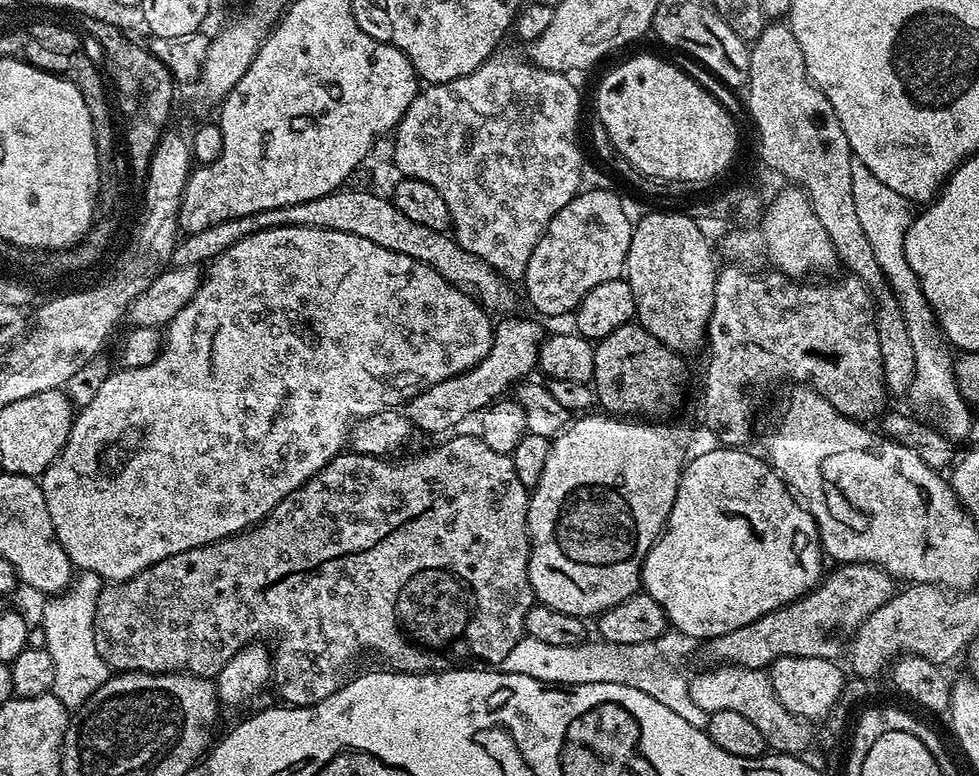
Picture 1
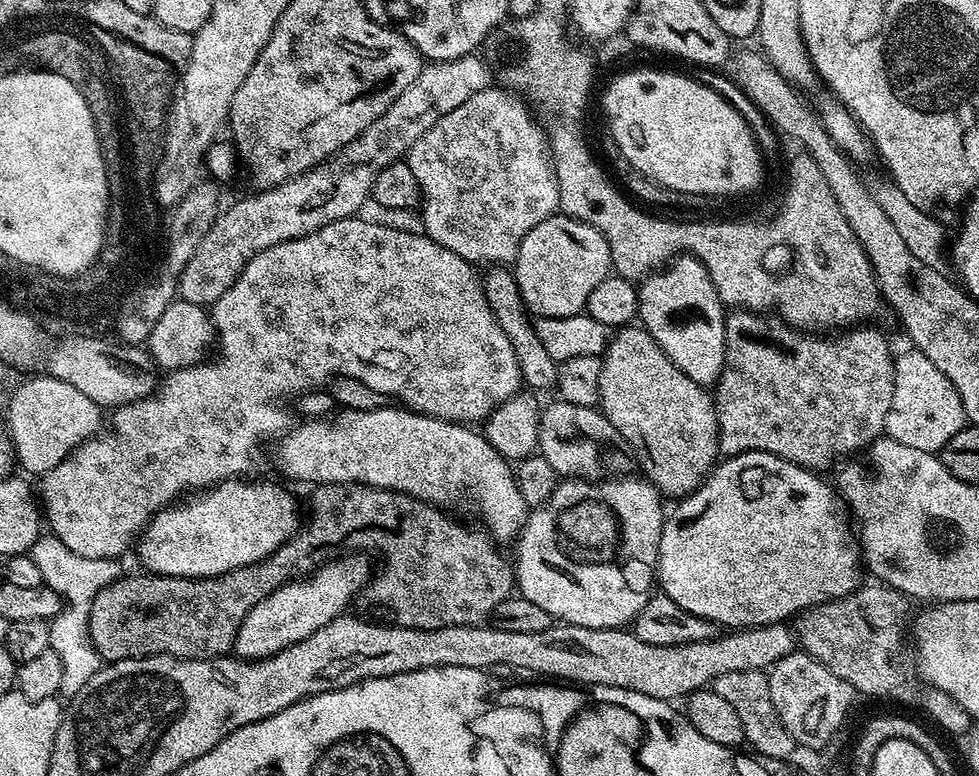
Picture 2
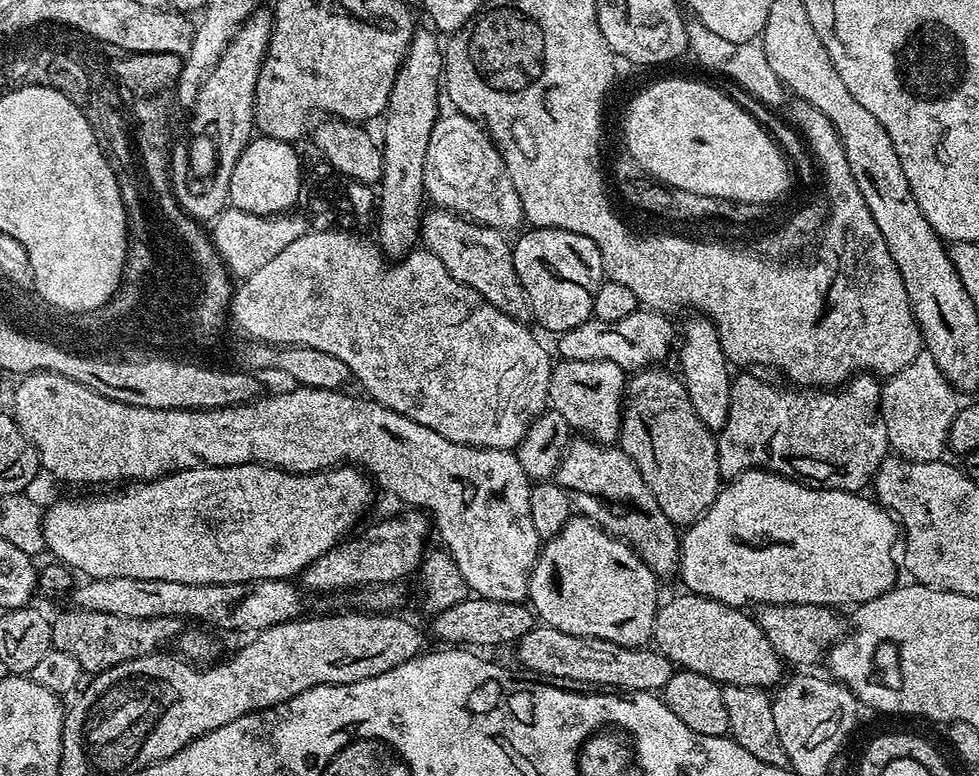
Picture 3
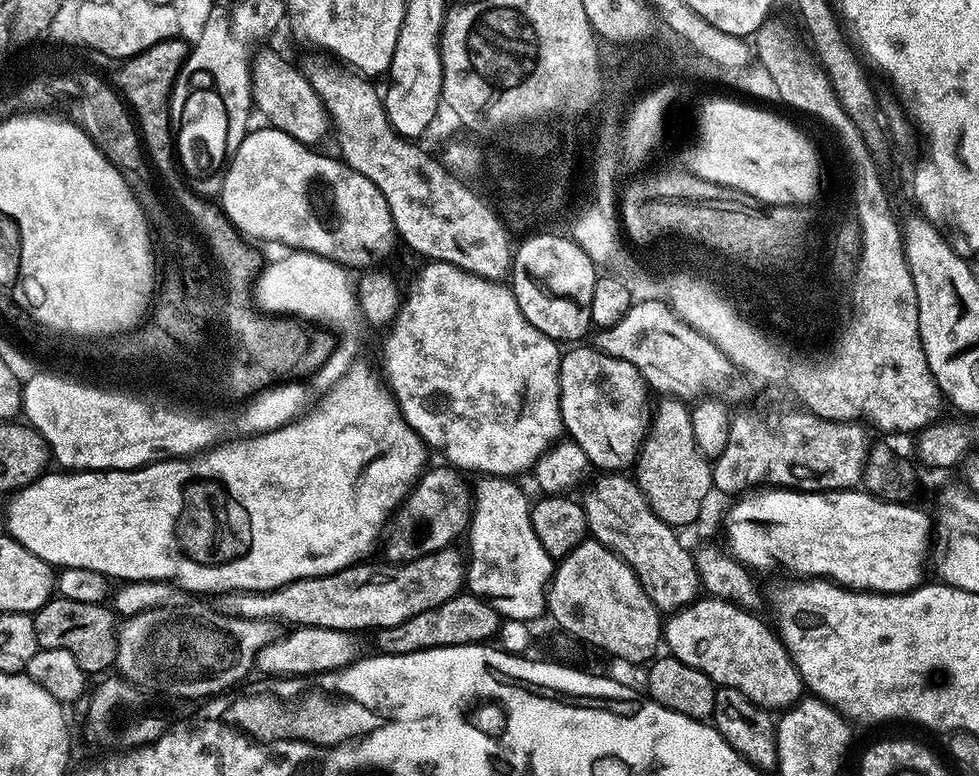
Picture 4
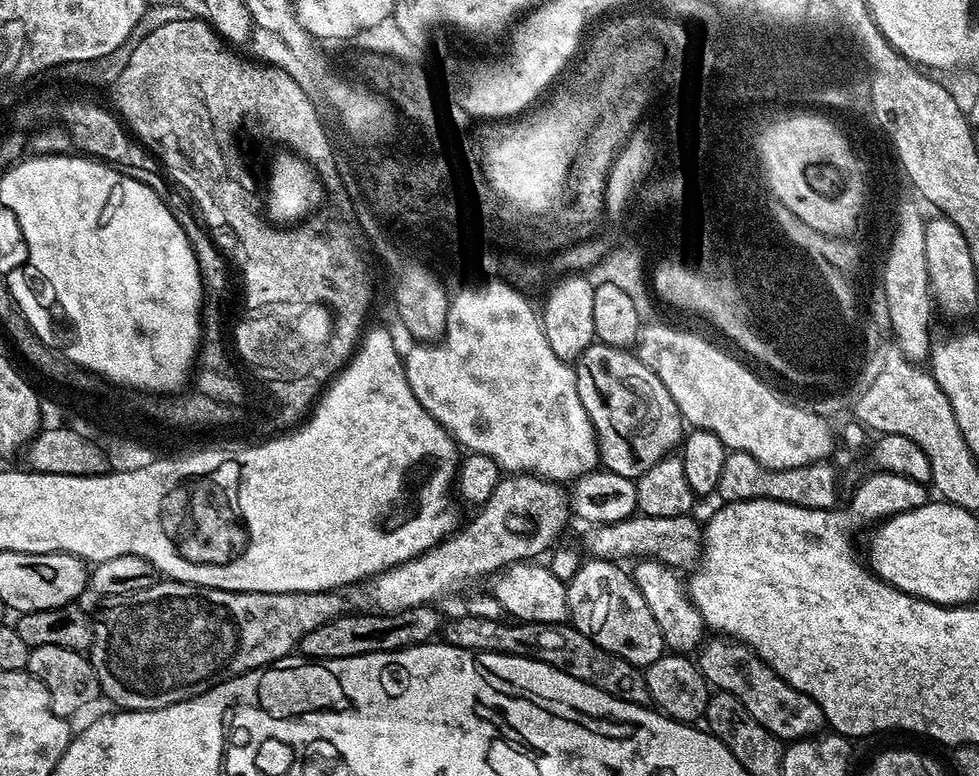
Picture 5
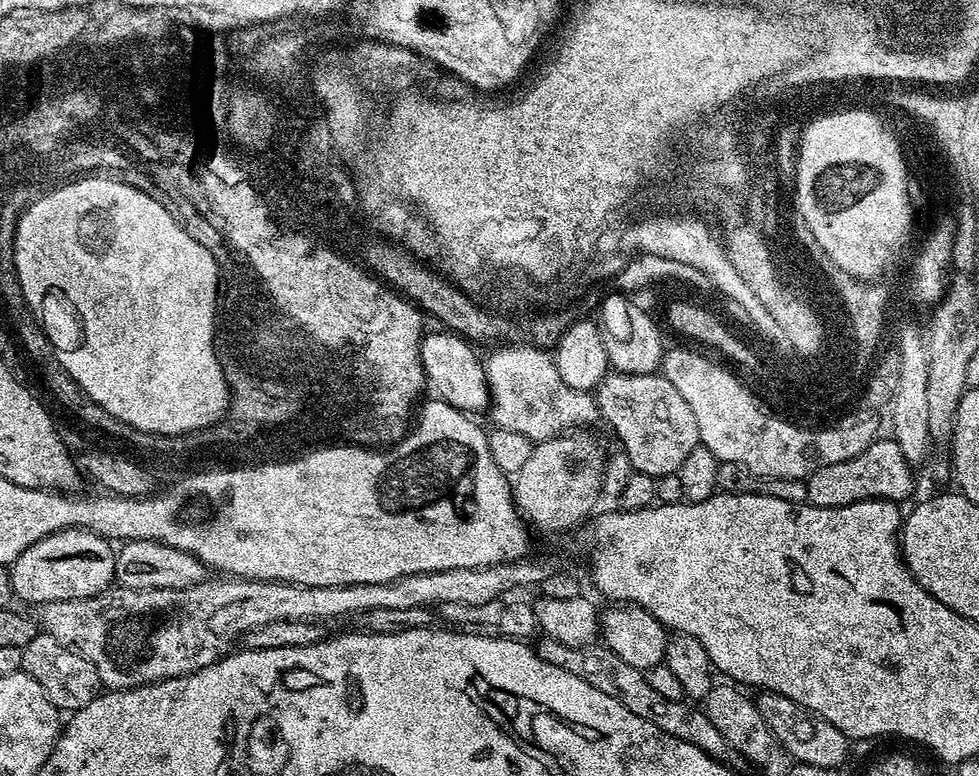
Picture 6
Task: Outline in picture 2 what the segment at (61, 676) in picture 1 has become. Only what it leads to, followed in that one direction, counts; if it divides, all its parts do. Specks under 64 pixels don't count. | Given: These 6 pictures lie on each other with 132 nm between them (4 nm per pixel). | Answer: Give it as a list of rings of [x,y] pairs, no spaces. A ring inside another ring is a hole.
[[[51,534],[41,535],[29,549],[28,555],[41,571],[44,586],[60,595],[64,603],[60,613],[48,625],[48,647],[54,650],[54,654],[58,654],[58,659],[62,662],[60,696],[71,698],[78,694],[78,690],[82,690],[82,686],[86,686],[86,682],[90,682],[90,678],[94,678],[94,674],[98,674],[102,666],[100,656],[89,638],[88,615],[92,609],[92,599],[97,593],[103,591],[105,586],[112,585],[124,574],[120,564],[122,562],[118,558],[85,558],[67,549],[61,539]]]

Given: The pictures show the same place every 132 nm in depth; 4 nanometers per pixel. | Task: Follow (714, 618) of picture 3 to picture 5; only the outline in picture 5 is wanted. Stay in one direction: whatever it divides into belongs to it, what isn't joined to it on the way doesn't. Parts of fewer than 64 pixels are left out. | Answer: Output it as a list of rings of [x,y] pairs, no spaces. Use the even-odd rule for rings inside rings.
[[[720,634],[713,635],[711,638],[705,639],[698,649],[700,673],[713,689],[737,696],[742,706],[746,706],[746,710],[750,710],[750,714],[754,714],[754,718],[758,718],[758,722],[762,722],[762,726],[770,730],[770,734],[777,736],[781,742],[791,742],[817,735],[825,727],[824,711],[820,709],[818,702],[814,702],[814,698],[810,698],[806,693],[791,688],[753,648]]]

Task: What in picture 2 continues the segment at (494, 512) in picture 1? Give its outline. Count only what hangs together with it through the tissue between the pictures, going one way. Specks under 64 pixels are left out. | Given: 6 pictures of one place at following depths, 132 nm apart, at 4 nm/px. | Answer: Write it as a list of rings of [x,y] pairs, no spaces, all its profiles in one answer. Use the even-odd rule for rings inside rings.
[[[318,484],[311,489],[312,497],[308,500],[308,512],[306,508],[306,519],[296,529],[296,533],[287,540],[274,554],[254,562],[250,566],[242,566],[238,570],[230,570],[221,576],[207,576],[206,578],[186,578],[185,576],[158,576],[155,574],[143,574],[144,576],[129,576],[124,574],[112,585],[105,586],[104,590],[97,593],[92,599],[92,609],[88,615],[88,634],[92,640],[96,653],[101,661],[111,662],[113,660],[137,660],[139,656],[173,656],[179,660],[214,660],[218,656],[227,656],[232,652],[232,643],[238,634],[238,626],[242,626],[242,618],[250,614],[250,610],[262,598],[268,594],[274,594],[280,586],[290,583],[292,580],[299,580],[312,575],[317,568],[327,564],[337,557],[350,552],[361,554],[373,554],[381,552],[384,555],[384,569],[377,571],[369,580],[368,585],[362,593],[362,601],[373,612],[371,615],[377,621],[385,624],[394,624],[398,628],[417,628],[418,630],[438,630],[446,626],[462,626],[463,624],[483,624],[495,613],[496,607],[507,600],[514,592],[514,564],[500,553],[501,545],[483,527],[467,528],[456,520],[451,520],[445,509],[437,508],[434,504],[428,504],[425,500],[415,500],[401,492],[392,492],[389,488],[375,488],[369,484]]]

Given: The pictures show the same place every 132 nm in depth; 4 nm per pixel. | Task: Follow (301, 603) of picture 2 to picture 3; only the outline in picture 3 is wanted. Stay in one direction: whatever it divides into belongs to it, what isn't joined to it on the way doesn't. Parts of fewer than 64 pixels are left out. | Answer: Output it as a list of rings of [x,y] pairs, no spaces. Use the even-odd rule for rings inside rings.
[[[404,510],[401,516],[380,520],[365,532],[349,535],[302,573],[302,581],[312,590],[328,592],[336,588],[359,590],[374,584],[394,584],[417,571],[426,555],[424,539],[430,532],[430,520],[423,511]]]

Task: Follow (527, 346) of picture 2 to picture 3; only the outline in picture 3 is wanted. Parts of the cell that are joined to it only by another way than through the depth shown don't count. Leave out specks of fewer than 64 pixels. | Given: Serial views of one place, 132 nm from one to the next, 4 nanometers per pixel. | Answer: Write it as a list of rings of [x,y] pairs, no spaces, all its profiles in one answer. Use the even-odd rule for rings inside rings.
[[[433,207],[425,211],[420,221],[423,247],[436,255],[451,276],[482,294],[482,298],[486,298],[490,306],[502,310],[502,314],[528,322],[533,319],[530,298],[518,278],[518,270],[514,270],[512,244],[504,236],[507,235],[499,228],[477,224],[445,208]]]

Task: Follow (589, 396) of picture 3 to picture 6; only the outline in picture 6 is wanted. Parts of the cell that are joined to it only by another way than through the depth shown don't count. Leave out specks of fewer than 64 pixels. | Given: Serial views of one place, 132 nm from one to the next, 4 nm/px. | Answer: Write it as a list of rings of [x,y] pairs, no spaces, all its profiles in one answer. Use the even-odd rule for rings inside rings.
[[[609,374],[596,385],[594,399],[599,415],[616,431],[616,436],[620,439],[619,447],[628,455],[628,460],[635,471],[657,478],[675,476],[678,466],[682,466],[690,450],[700,445],[698,422],[694,422],[694,410],[686,406],[686,398],[682,398],[682,394],[674,390],[672,383],[663,374]]]

